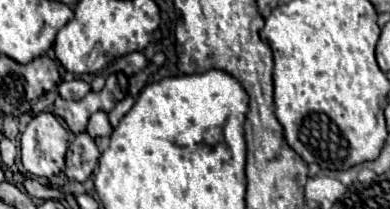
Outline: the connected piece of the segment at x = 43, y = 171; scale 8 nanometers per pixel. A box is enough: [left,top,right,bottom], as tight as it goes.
[21,112,69,178]

